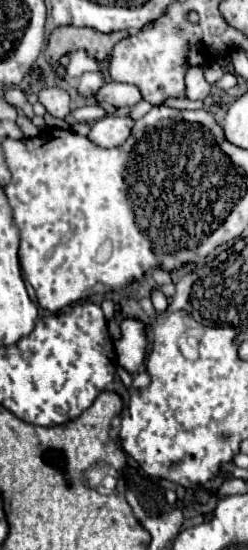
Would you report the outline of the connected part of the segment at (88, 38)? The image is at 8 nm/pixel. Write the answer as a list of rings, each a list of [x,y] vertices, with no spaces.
[[[57,27],[51,31],[45,57],[51,63],[57,63],[57,59],[69,51],[85,49],[89,55],[93,55],[97,61],[103,61],[109,57],[113,45],[123,39],[123,31],[115,33],[99,33],[91,27]]]

